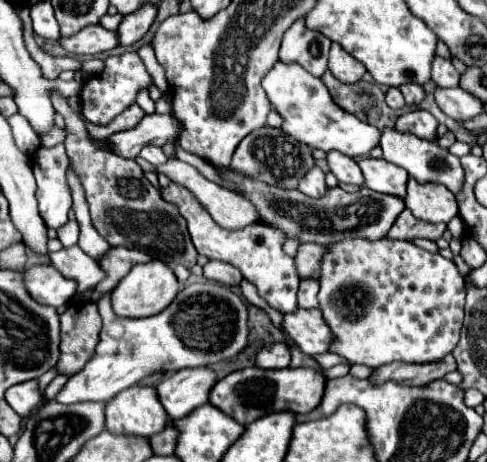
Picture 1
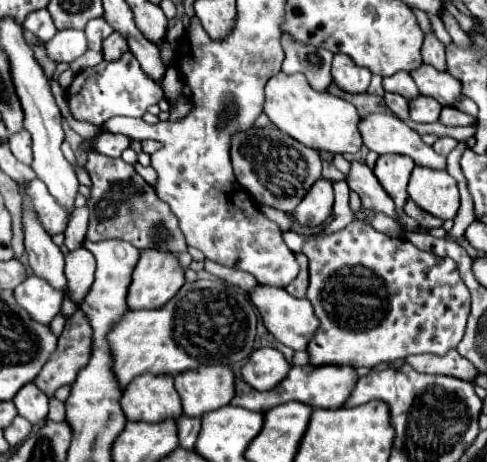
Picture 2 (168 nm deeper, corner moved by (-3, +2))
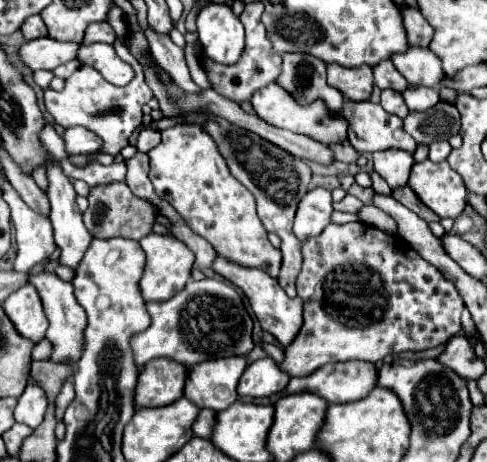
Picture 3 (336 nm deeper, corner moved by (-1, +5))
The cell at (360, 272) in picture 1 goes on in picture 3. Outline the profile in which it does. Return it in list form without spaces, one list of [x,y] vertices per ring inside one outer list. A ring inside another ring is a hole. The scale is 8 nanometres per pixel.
[[[362,222],[328,224],[320,236],[302,244],[302,254],[304,262],[296,288],[304,302],[304,321],[298,336],[284,348],[284,360],[278,364],[288,376],[310,376],[314,370],[330,362],[378,362],[386,354],[428,350],[446,344],[460,330],[460,314],[464,310],[460,294],[452,288],[452,282],[444,280],[444,276],[400,240],[400,236],[390,236]]]

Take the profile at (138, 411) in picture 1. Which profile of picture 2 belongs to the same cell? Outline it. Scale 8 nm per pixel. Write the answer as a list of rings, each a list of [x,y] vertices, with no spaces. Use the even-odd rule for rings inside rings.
[[[140,375],[124,389],[120,405],[128,421],[160,423],[182,415],[172,375]]]

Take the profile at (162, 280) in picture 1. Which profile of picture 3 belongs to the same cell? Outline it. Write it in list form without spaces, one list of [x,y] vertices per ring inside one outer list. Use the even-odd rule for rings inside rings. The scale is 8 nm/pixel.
[[[148,234],[140,240],[142,250],[146,252],[146,270],[140,280],[142,296],[146,302],[150,300],[168,300],[176,292],[180,292],[186,282],[190,280],[190,272],[194,266],[194,254],[188,250],[188,246],[172,236],[160,236],[160,234]]]

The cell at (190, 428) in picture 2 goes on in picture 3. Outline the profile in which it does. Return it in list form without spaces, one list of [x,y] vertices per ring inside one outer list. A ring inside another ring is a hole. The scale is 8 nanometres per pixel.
[[[204,408],[204,410],[200,412],[200,416],[198,416],[198,420],[196,420],[196,426],[194,426],[192,430],[194,430],[194,434],[200,436],[200,438],[210,438],[214,426],[216,426],[216,412]]]

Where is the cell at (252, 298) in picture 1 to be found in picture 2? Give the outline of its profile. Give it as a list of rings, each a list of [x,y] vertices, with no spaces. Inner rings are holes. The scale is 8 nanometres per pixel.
[[[210,259],[204,261],[204,269],[208,273],[212,273],[212,275],[216,275],[216,277],[220,277],[220,279],[224,279],[224,281],[240,287],[240,289],[244,289],[244,291],[252,291],[254,287],[258,287],[258,281],[254,279],[254,275],[250,275],[246,271],[240,271],[240,269],[230,269],[230,267],[218,265],[218,263],[210,261]]]

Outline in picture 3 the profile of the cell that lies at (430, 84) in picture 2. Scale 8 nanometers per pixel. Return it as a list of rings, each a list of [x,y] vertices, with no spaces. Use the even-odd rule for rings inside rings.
[[[408,46],[406,52],[392,54],[390,60],[412,86],[420,84],[436,88],[436,80],[440,80],[440,74],[444,74],[440,68],[440,58],[430,48]]]

